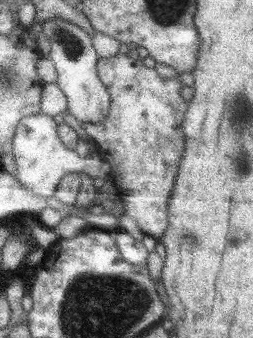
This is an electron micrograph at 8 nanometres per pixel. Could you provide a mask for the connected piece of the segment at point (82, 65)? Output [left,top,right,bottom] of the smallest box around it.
[41,19,110,125]

